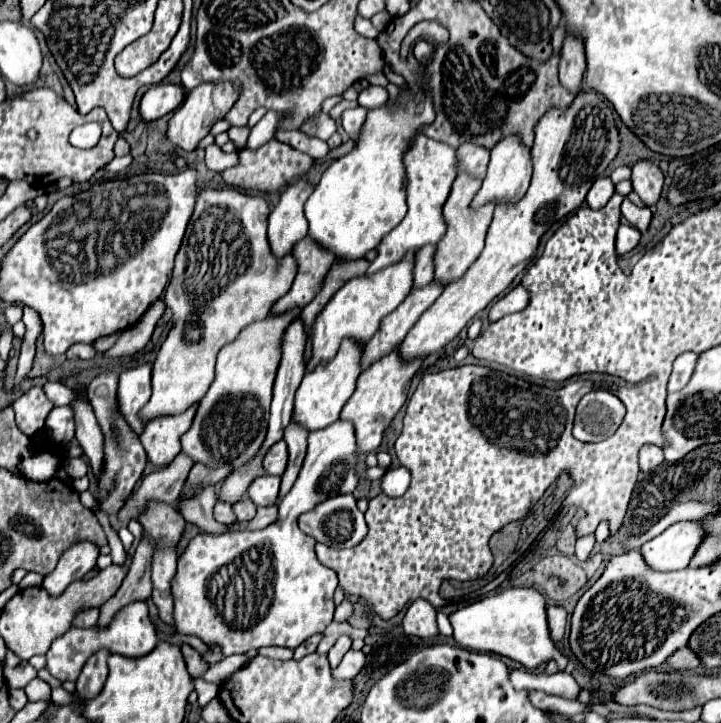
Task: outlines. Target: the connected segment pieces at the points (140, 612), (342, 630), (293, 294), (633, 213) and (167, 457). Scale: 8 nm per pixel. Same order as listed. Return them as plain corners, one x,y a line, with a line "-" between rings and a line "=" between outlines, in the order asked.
137,600
133,604
127,604
123,606
115,616
113,620
109,622
109,626
105,628
99,628
99,626
93,626
93,628
75,628
71,626
63,636
59,636
57,640
53,640
49,652
47,652
47,664
45,664
45,670
59,678
61,682
65,680
71,680
75,682
79,672
83,670
83,664
101,648
109,650
111,654
123,654
123,656
131,656
131,658
137,658
141,654
147,654
155,648
157,644
157,634
155,634
155,628
149,620
149,612
145,608
147,604
=
331,622
331,624
327,626
327,630
325,630
325,638
321,640
317,652
327,654
329,648
335,644
335,640
337,640
339,636
351,636
352,639
364,639
367,635
368,630
353,628
353,626
347,624
347,622
=
307,238
295,244
293,256
297,262
297,274
295,274
293,286
283,298
279,298
273,304
271,314
285,314
293,308
299,308
299,310
305,308
305,304
319,292
325,274
335,262
331,260
331,256
327,256
327,252
319,252
319,248
315,248
315,244
311,244
311,240
=
625,198
621,204
621,214
631,226
635,226
641,232
647,232
651,222
651,210
647,206
635,206
629,198
=
195,406
187,408
187,412
179,416
161,416
147,422
141,434
141,444
147,452
151,466
161,468
171,464
171,460
181,452
179,436
187,432
193,416
195,416

